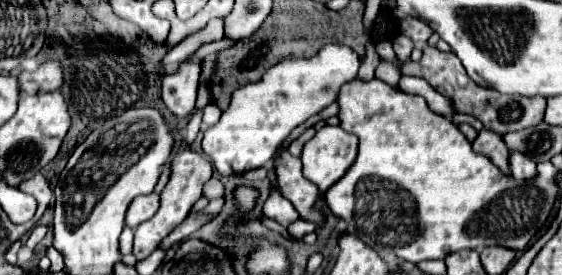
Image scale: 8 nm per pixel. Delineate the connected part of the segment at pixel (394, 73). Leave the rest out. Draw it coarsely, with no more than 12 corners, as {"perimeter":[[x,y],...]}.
{"perimeter":[[380,62],[376,78],[396,86],[400,68]]}

